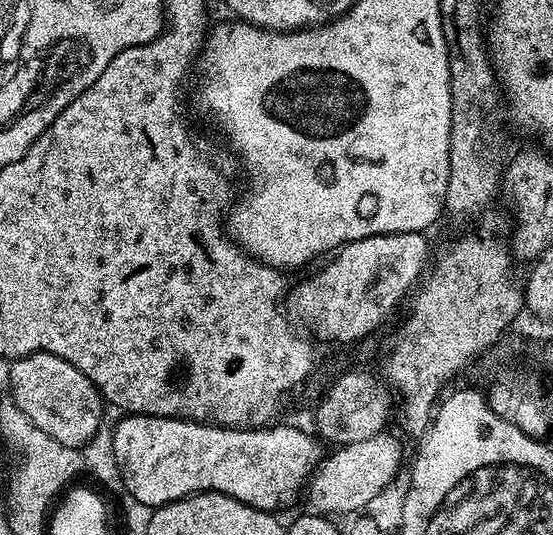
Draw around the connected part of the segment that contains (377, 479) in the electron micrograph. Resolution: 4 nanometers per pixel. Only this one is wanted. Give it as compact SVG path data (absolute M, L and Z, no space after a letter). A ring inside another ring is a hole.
M383 431L372 435L372 439L360 439L360 443L335 448L334 454L325 456L310 474L310 480L304 486L305 508L319 515L361 514L365 510L362 508L372 504L378 492L388 488L402 469L403 438L398 437L393 437L390 431Z

